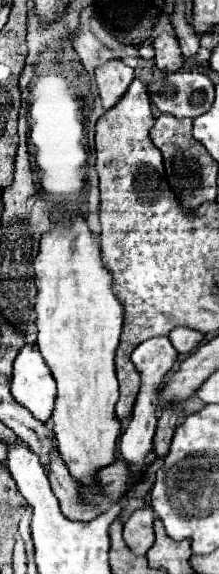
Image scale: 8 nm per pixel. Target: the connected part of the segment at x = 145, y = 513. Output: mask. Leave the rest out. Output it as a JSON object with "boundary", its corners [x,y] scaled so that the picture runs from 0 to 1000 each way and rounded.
{"boundary":[[[689,883],[598,894],[598,901],[571,908],[571,918],[562,918],[562,939],[598,960],[616,960],[635,967],[671,963],[671,956],[708,943]]]}

